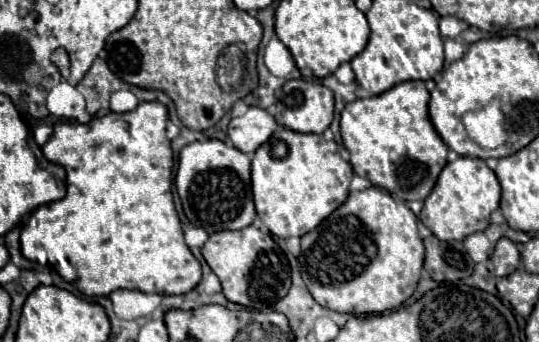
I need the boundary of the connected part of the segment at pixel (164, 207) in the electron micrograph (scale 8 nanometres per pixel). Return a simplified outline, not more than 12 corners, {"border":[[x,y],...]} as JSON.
{"border":[[167,107],[57,123],[23,257],[87,297],[185,295]]}

